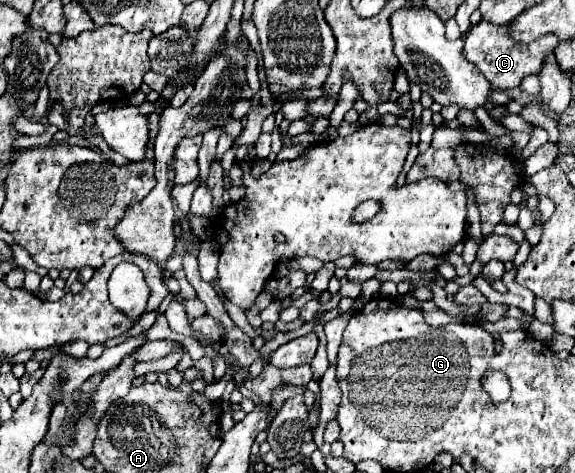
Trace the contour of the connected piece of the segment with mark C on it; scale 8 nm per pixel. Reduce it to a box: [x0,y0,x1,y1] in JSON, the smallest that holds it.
[464,21,558,89]

